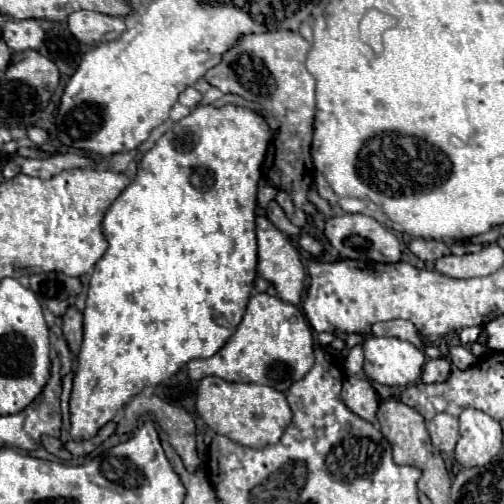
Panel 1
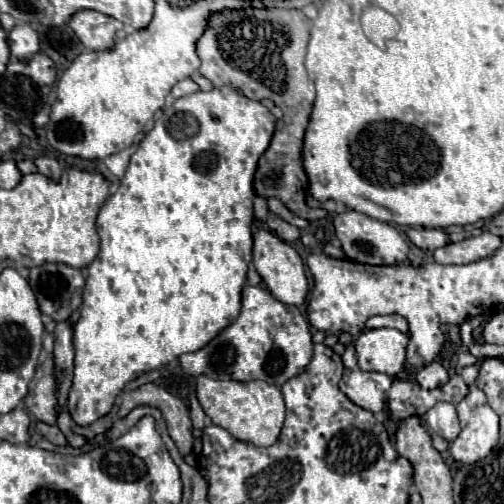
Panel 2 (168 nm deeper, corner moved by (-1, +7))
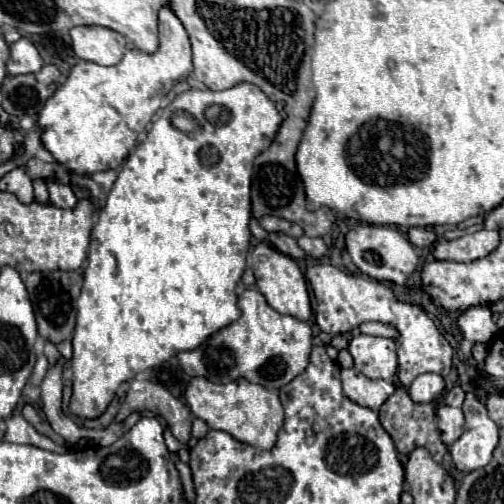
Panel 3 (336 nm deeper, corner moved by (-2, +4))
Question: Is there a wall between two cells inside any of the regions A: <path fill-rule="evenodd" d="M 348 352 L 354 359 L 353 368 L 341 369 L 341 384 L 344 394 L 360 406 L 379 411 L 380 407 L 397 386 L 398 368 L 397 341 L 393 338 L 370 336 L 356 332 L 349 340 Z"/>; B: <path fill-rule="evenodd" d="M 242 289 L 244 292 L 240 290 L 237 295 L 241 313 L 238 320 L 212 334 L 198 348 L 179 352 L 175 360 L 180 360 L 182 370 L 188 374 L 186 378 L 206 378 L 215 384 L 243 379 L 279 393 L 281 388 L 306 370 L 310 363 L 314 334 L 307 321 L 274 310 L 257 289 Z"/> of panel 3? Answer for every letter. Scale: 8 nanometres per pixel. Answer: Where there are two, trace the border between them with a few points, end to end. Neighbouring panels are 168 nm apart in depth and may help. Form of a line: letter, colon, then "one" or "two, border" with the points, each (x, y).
A: two, border (353, 367), (372, 379), (381, 378), (393, 381)
B: one

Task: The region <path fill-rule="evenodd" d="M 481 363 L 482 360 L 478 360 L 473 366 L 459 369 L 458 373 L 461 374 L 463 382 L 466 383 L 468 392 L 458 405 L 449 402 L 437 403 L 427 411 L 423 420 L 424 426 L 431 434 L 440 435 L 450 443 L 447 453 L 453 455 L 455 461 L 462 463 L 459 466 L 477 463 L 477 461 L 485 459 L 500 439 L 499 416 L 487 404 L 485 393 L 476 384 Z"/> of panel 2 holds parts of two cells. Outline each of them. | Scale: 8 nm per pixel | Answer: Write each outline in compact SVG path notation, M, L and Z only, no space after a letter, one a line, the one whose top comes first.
M478 360L475 365L467 366L458 371L458 373L461 374L461 378L463 378L463 382L466 383L466 387L468 387L468 392L466 393L466 397L456 405L461 432L459 432L458 436L450 443L447 453L448 455L453 455L455 461L462 463L462 465L459 466L477 463L477 461L485 459L500 439L499 416L497 416L497 413L487 404L485 393L483 393L476 384L481 363L482 360Z
M449 402L435 404L424 416L424 426L431 434L440 435L449 443L461 432L456 405Z

